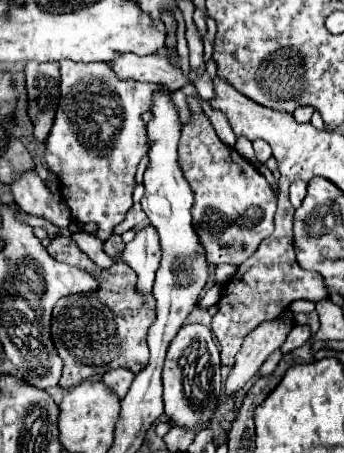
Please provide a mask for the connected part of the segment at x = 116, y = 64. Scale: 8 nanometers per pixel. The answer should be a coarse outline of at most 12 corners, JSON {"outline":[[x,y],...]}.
{"outline":[[117,53],[109,67],[123,81],[185,85],[181,69],[157,55]]}

